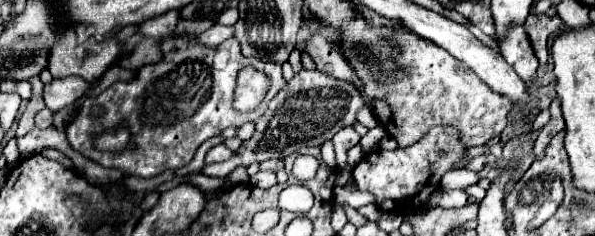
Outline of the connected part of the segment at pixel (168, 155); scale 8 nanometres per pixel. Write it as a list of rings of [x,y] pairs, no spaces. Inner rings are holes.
[[[168,37],[160,43],[164,59],[154,65],[144,65],[134,79],[116,81],[98,97],[88,97],[78,109],[76,117],[66,127],[66,135],[70,145],[80,151],[84,157],[104,165],[124,171],[134,177],[156,177],[166,169],[178,169],[192,161],[196,149],[210,137],[220,135],[226,127],[244,125],[248,121],[256,121],[266,113],[272,97],[286,87],[286,79],[282,75],[282,65],[276,61],[266,61],[260,57],[244,57],[240,43],[232,37],[226,39],[216,49],[200,45],[196,37],[186,39],[186,49],[180,49],[180,37]],[[254,65],[266,71],[272,77],[272,83],[266,99],[256,111],[240,113],[232,107],[236,75],[242,67]],[[102,107],[104,113],[92,117],[92,109]],[[124,123],[132,131],[132,143],[122,153],[106,153],[96,151],[92,147],[92,133],[100,133],[102,129],[116,127]]]

